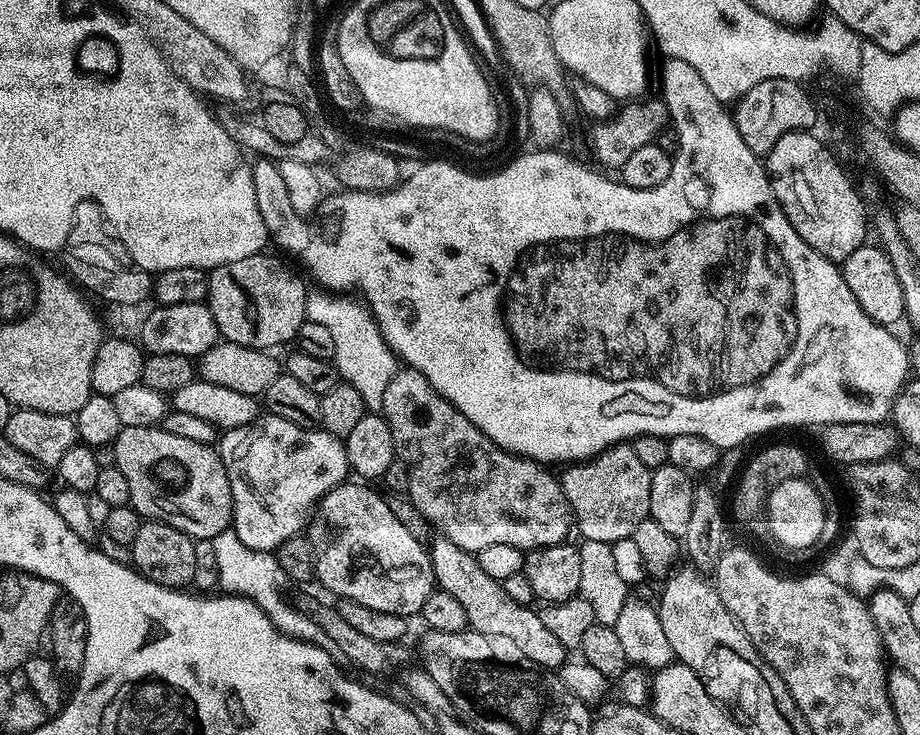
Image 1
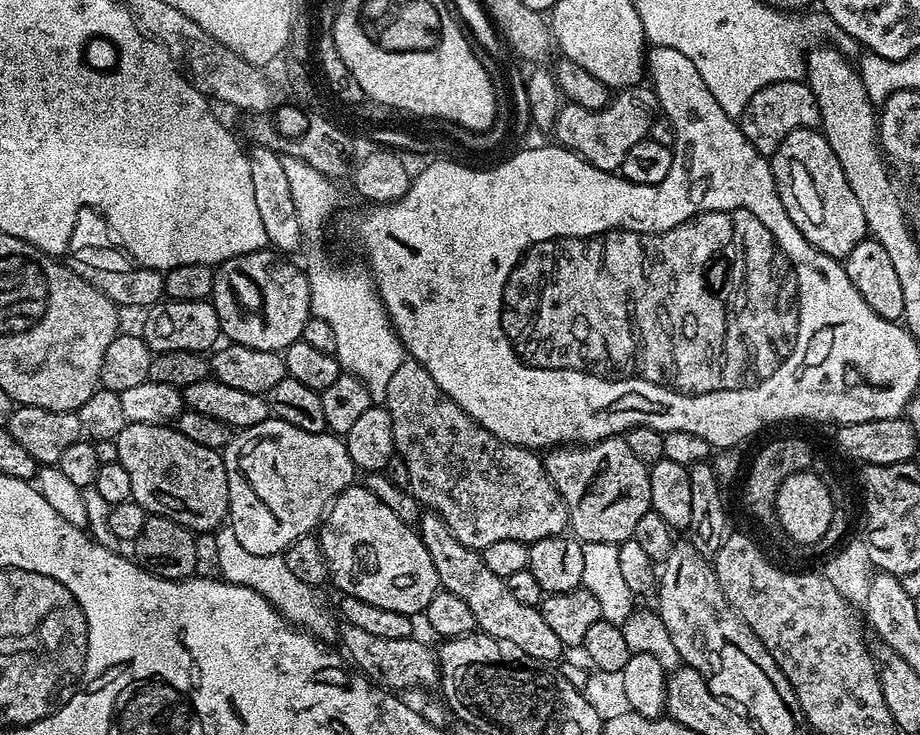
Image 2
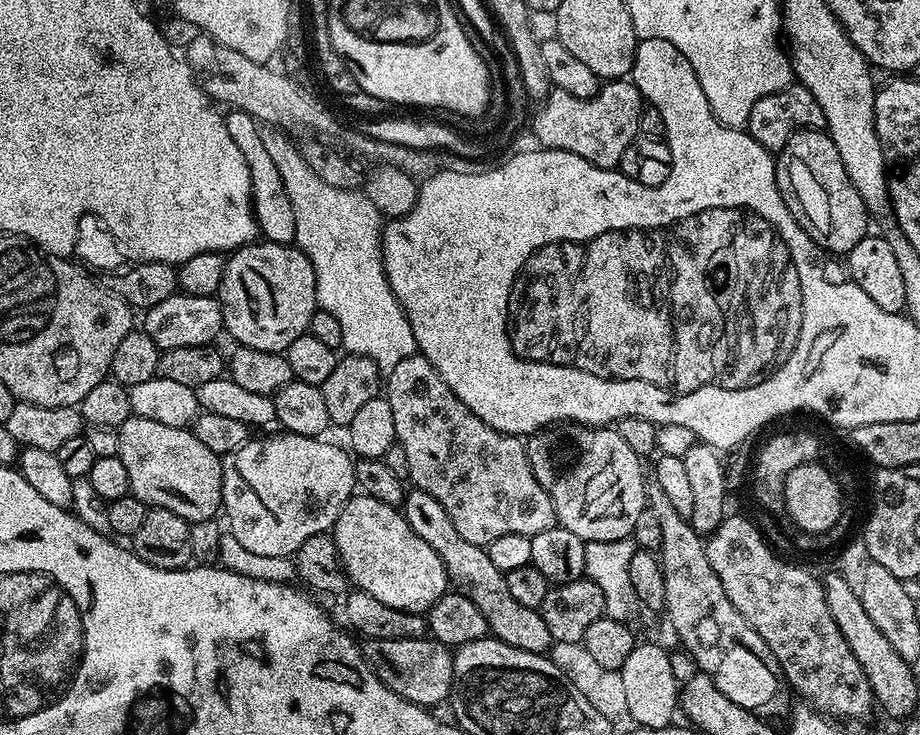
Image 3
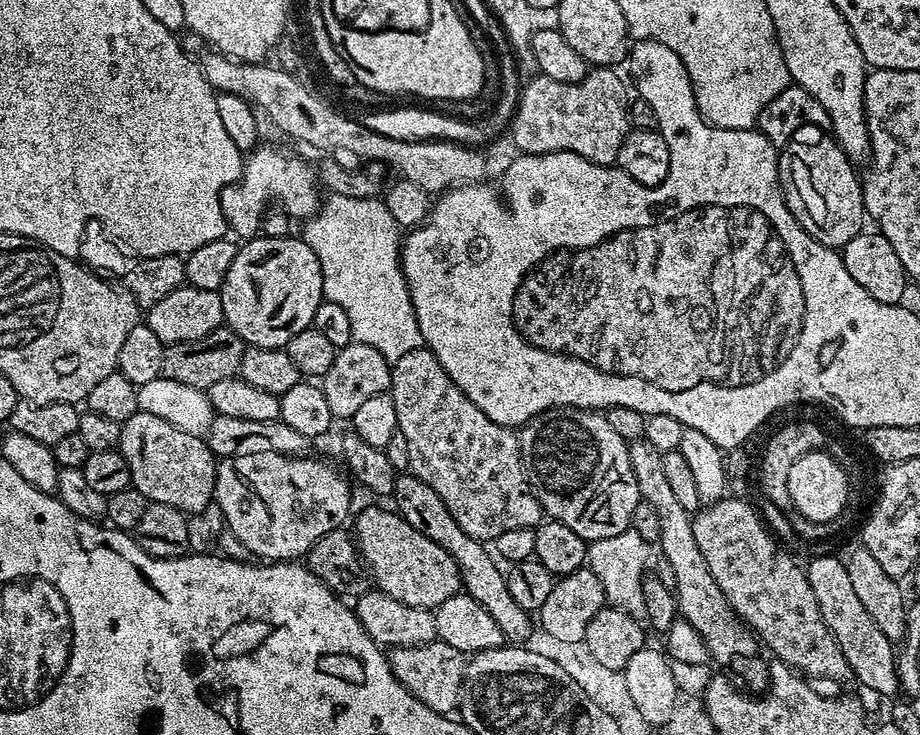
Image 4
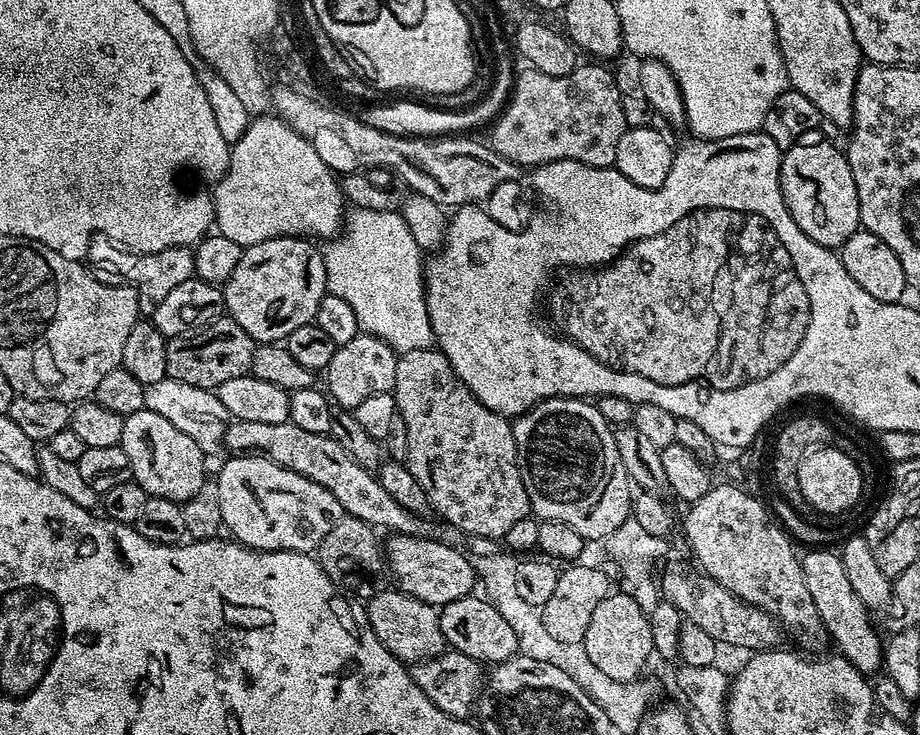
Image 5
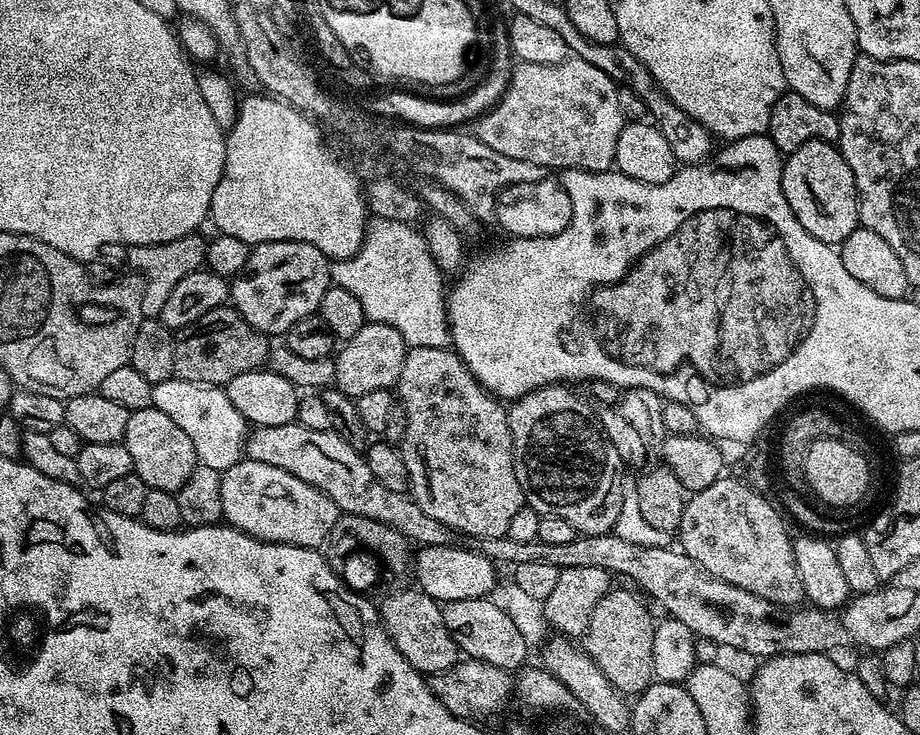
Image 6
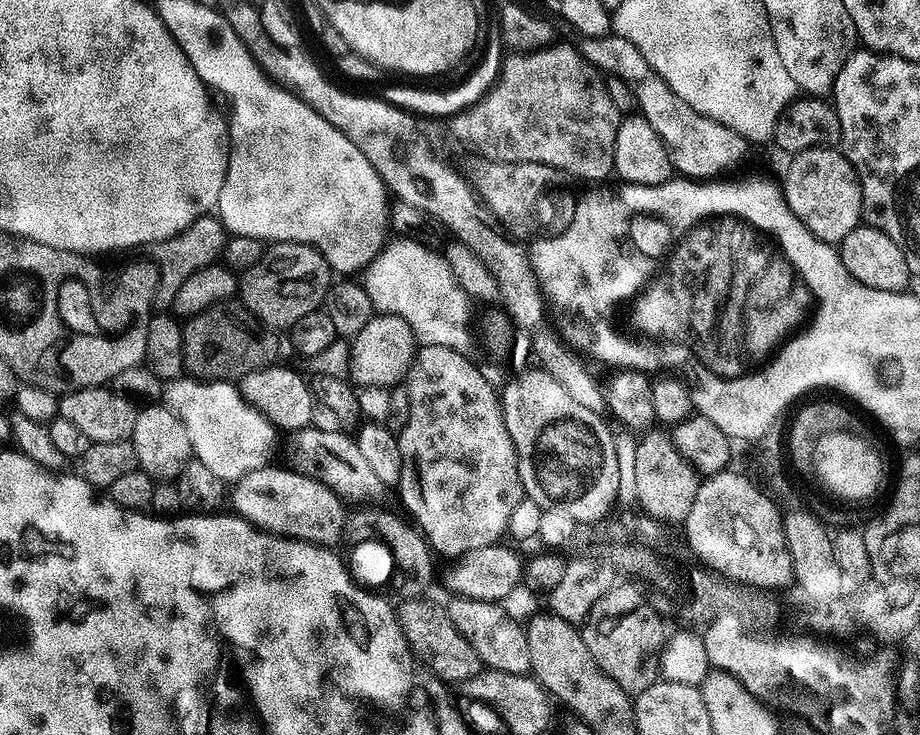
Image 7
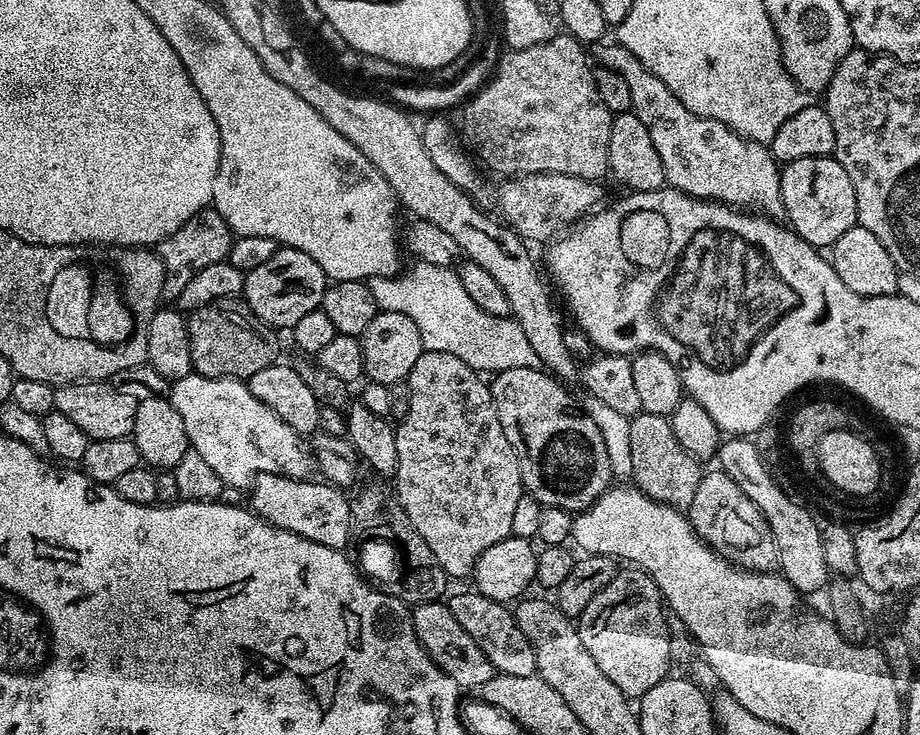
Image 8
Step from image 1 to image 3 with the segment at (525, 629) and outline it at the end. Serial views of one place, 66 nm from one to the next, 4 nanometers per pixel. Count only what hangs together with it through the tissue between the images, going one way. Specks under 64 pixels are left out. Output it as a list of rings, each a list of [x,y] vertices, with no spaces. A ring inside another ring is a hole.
[[[413,487],[404,497],[402,511],[410,530],[427,542],[430,550],[442,558],[442,566],[446,566],[449,585],[455,591],[462,593],[478,610],[482,610],[482,618],[486,618],[488,631],[493,637],[518,650],[527,652],[547,653],[552,648],[554,641],[546,622],[542,622],[539,611],[530,606],[521,606],[515,598],[510,598],[510,589],[506,587],[506,578],[494,562],[490,562],[487,547],[466,542],[454,522],[450,522],[450,514],[438,503],[438,498],[426,494],[426,490]]]

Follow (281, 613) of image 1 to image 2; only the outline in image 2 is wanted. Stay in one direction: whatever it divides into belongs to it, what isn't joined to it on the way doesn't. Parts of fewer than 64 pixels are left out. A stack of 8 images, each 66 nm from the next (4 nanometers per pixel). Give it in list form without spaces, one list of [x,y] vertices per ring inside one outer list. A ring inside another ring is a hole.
[[[224,526],[215,533],[218,546],[218,562],[223,579],[229,584],[241,584],[266,598],[277,610],[284,613],[289,621],[303,626],[305,629],[315,629],[319,622],[320,600],[316,597],[317,589],[311,584],[302,582],[286,566],[283,555],[267,556],[266,554],[250,554],[238,538],[234,538],[234,530],[230,526]]]

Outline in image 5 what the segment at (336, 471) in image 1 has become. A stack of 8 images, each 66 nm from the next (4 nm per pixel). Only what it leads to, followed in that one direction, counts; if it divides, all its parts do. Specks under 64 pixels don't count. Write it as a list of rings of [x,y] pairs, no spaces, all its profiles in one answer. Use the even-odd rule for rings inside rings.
[[[232,454],[214,477],[221,506],[221,522],[227,535],[245,548],[257,548],[260,552],[307,552],[311,553],[320,545],[322,538],[334,530],[334,526],[346,515],[344,507],[318,482],[298,474],[289,468],[278,466],[265,456]]]

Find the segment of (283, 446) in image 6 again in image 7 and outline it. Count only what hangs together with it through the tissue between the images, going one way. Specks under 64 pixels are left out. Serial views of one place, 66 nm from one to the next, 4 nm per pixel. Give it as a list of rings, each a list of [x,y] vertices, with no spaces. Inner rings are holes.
[[[309,426],[291,433],[287,440],[288,445],[284,448],[285,454],[288,455],[287,467],[322,482],[335,496],[340,497],[341,501],[349,505],[356,504],[352,506],[376,506],[386,495],[384,483],[373,474],[372,468],[364,461],[355,439],[349,433],[343,430],[318,430]]]

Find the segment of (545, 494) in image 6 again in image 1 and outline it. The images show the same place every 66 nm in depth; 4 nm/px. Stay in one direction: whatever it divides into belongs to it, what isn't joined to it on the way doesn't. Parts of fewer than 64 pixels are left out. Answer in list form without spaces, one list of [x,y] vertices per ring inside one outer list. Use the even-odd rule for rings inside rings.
[[[628,442],[615,444],[587,462],[565,467],[559,482],[572,508],[575,531],[580,531],[584,540],[609,545],[631,538],[634,526],[649,519],[652,471],[642,466]]]

